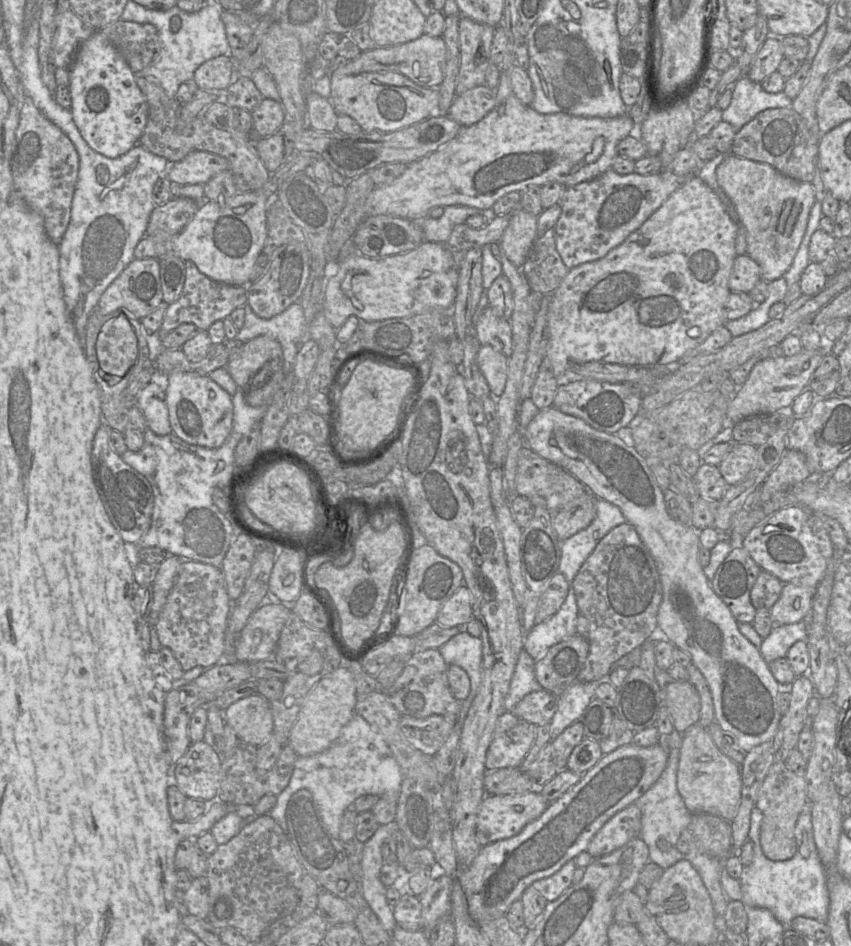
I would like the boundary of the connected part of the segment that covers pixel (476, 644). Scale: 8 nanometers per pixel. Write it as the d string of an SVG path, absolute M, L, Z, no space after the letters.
M467 631L459 632L438 649L448 666L461 667L470 678L470 693L461 702L458 724L464 722L482 681L482 649L480 637L473 637Z

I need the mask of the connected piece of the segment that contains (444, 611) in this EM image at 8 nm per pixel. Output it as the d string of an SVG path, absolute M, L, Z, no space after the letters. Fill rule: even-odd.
M462 584L441 606L435 622L443 627L464 626L472 617L472 596L469 589Z

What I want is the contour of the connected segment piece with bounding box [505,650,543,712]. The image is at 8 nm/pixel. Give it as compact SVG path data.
M522 650L505 699L506 711L512 712L516 704L527 694L543 689L535 677L534 667L535 660L525 650Z

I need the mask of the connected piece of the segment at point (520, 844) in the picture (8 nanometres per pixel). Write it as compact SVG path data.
M631 743L623 745L609 754L604 754L600 761L593 768L591 768L589 771L582 775L582 778L577 784L570 788L561 797L551 802L546 810L542 813L542 815L536 820L527 824L520 833L513 837L482 846L479 850L478 855L468 867L460 867L458 863L457 879L465 893L468 904L468 911L472 919L476 922L481 922L484 920L496 919L502 915L506 915L511 904L521 898L521 894L528 886L530 886L533 882L537 880L547 878L553 875L569 860L575 859L581 852L586 851L589 843L591 842L595 834L610 818L612 818L617 812L621 811L627 806L634 804L650 787L652 787L656 783L656 781L659 779L660 775L665 769L667 761L668 749L666 748L664 743L656 744L650 747L639 747Z

